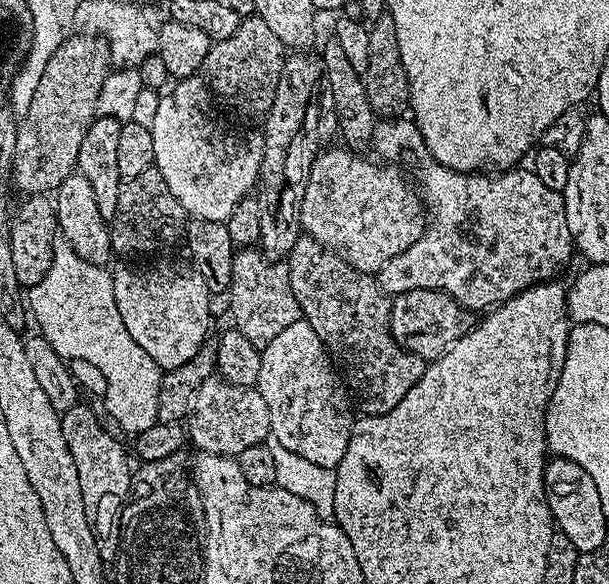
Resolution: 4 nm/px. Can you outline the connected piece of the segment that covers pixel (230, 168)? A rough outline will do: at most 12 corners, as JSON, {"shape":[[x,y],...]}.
{"shape":[[201,75],[160,95],[157,168],[191,217],[255,191],[263,137],[210,117]]}

